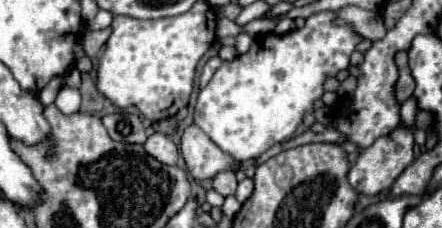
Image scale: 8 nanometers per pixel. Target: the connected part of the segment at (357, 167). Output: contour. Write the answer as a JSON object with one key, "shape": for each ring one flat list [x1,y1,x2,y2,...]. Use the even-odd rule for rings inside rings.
{"shape":[[399,124,391,134,379,136,371,146,363,148,351,166,347,180,357,190,357,194,365,196,377,196,383,190,389,190,391,184,397,180,397,176,407,168,407,164,413,162,413,148,415,148,415,128]]}

